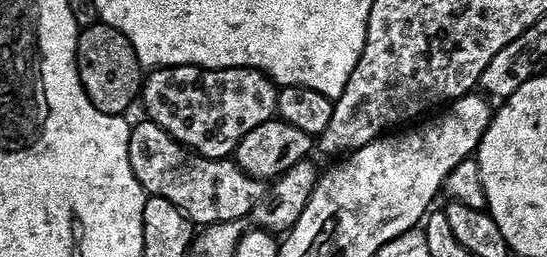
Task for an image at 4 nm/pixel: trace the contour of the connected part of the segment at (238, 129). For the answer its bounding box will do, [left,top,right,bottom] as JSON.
[139,64,278,160]

